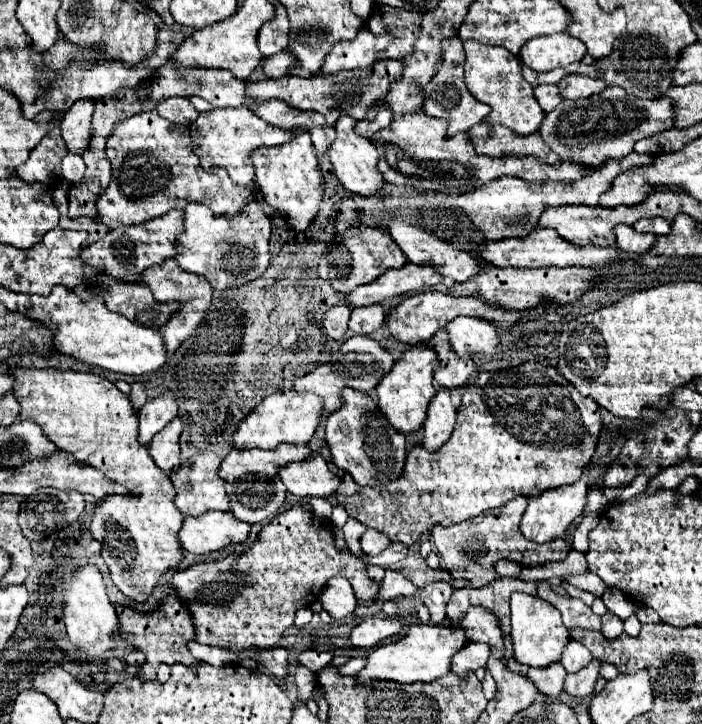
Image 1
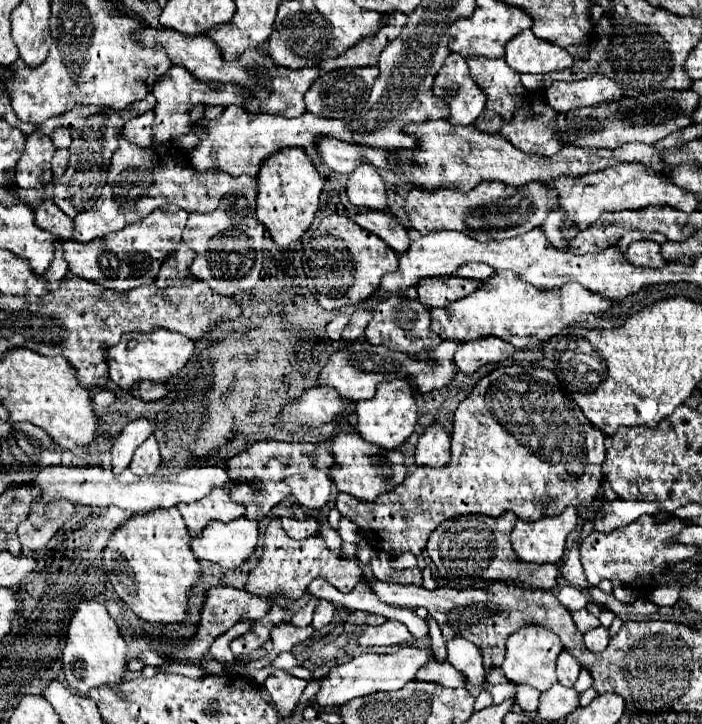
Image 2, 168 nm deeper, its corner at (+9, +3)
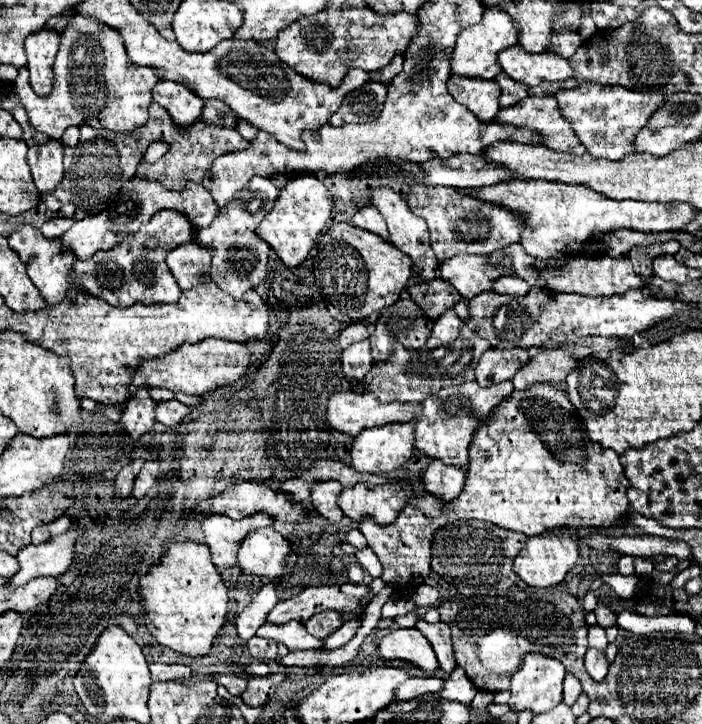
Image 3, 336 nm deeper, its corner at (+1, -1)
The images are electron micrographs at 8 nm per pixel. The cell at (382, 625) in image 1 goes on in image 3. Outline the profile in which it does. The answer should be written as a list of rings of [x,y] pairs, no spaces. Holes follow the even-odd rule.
[[[397,628],[389,632],[379,640],[379,652],[385,660],[407,660],[429,674],[439,666],[429,640],[415,628]]]

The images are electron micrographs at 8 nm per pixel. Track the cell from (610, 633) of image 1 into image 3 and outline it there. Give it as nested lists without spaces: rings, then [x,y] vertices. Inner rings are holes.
[[[589,648],[585,654],[585,668],[591,674],[593,680],[603,680],[609,668],[609,662],[605,658],[605,652],[599,652],[595,648]]]

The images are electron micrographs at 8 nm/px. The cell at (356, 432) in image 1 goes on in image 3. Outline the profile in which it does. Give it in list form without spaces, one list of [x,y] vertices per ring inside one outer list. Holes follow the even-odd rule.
[[[393,480],[375,488],[355,484],[355,488],[343,488],[343,492],[339,494],[339,506],[343,514],[353,520],[369,514],[379,524],[391,524],[395,522],[397,514],[407,506],[411,496],[413,488],[403,480]]]

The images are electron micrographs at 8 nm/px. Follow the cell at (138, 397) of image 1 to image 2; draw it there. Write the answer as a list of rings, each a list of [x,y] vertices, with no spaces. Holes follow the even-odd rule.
[[[145,380],[143,384],[139,384],[139,396],[145,402],[155,402],[155,400],[161,400],[161,398],[167,396],[167,388],[163,384]]]

